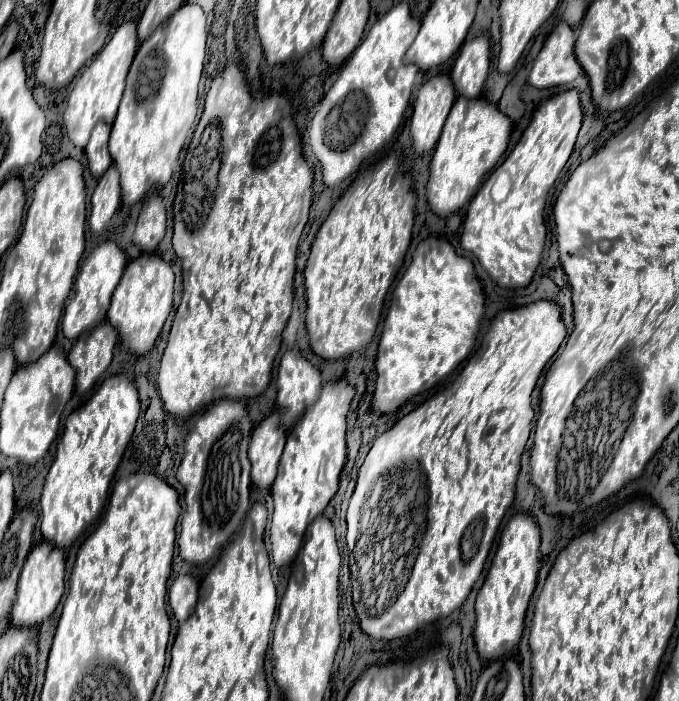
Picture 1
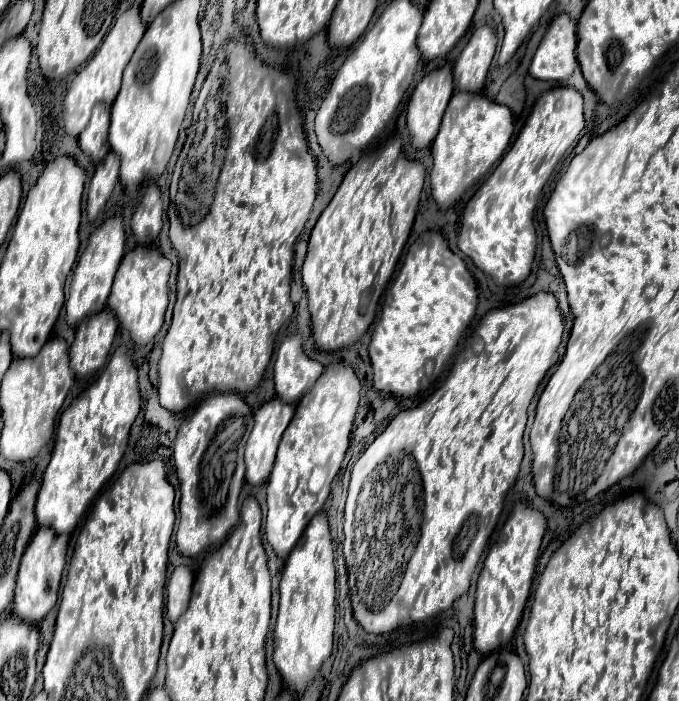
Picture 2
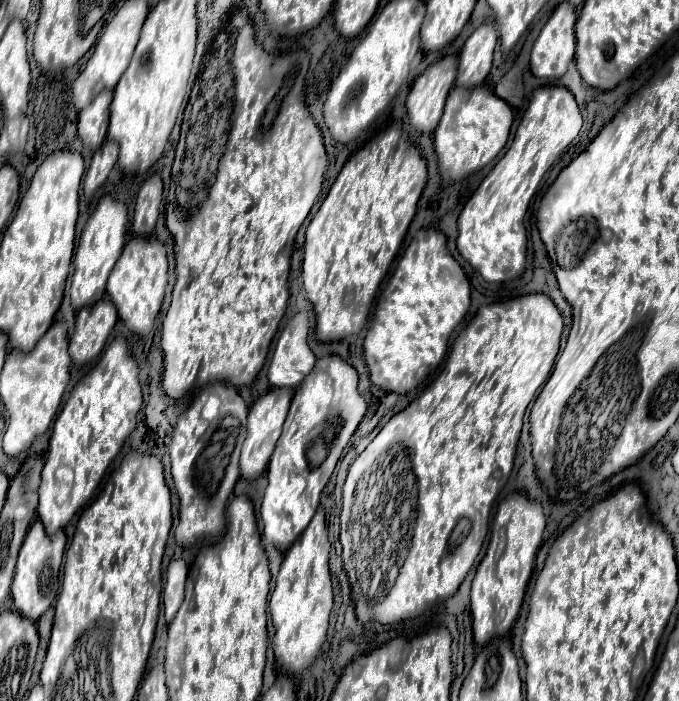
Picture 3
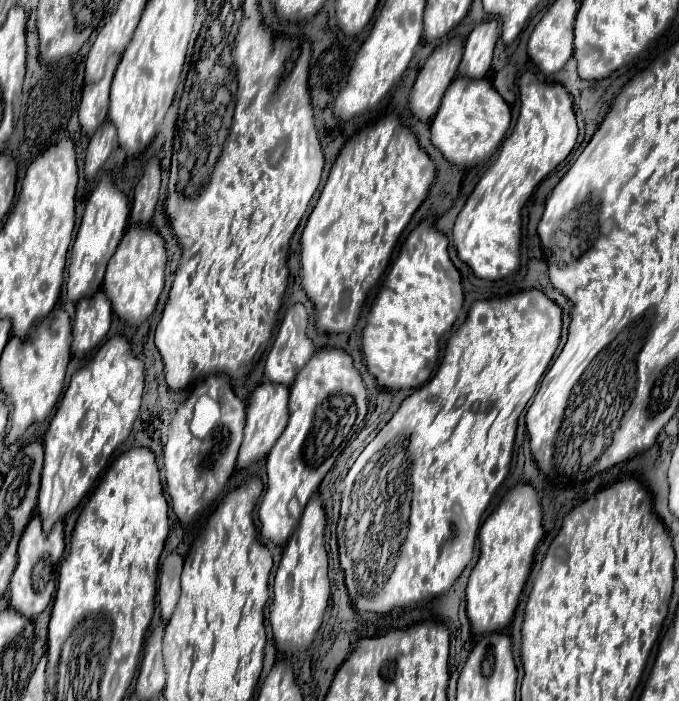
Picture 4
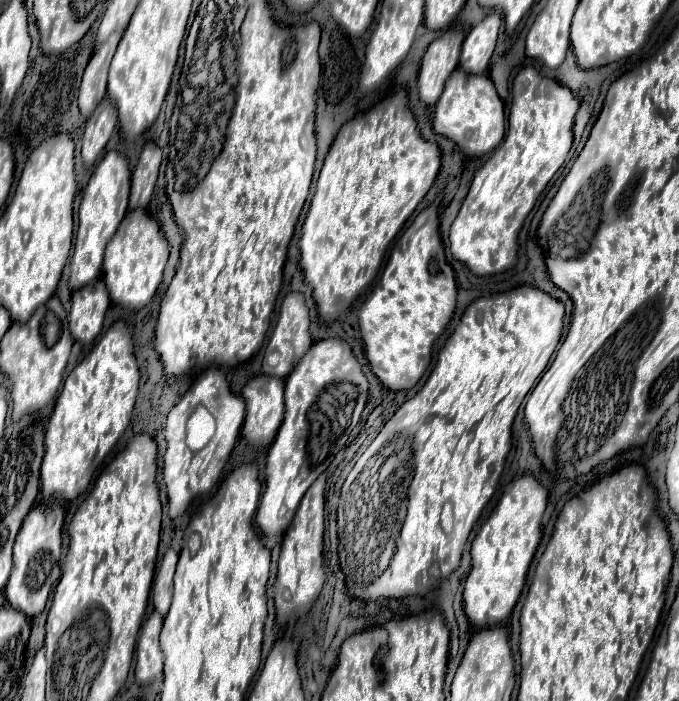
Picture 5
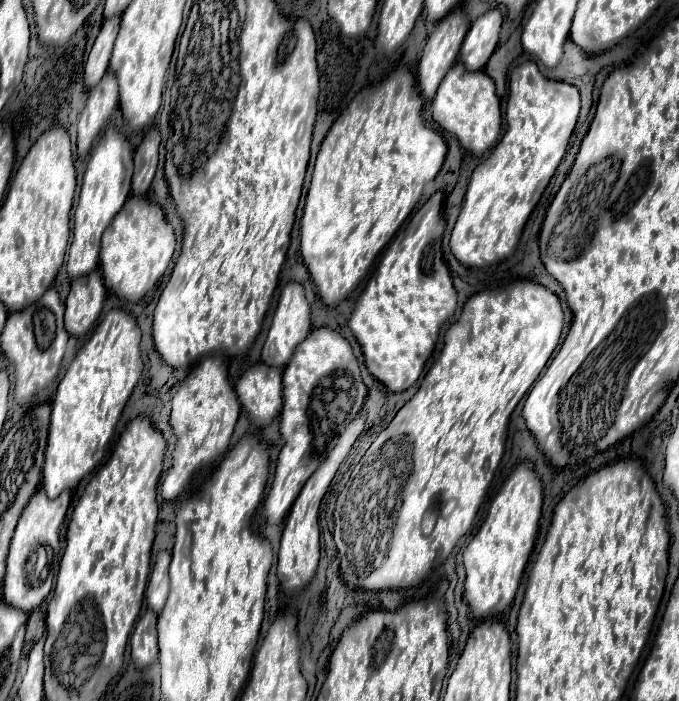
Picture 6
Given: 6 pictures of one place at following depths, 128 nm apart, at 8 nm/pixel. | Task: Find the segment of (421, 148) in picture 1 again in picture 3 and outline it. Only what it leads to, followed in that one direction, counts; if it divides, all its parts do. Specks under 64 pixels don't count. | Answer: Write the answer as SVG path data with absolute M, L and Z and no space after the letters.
M446 54L442 60L430 64L412 84L406 110L410 124L424 134L432 134L448 96L448 90L454 86L458 58L454 54Z

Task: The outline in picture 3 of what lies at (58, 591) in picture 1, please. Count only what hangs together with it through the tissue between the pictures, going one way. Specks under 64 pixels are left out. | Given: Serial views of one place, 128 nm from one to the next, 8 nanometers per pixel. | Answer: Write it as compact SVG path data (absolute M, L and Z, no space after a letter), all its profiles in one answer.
M36 520L20 548L16 576L12 582L12 602L16 610L30 620L38 620L52 604L52 598L40 590L40 572L52 556L52 542Z

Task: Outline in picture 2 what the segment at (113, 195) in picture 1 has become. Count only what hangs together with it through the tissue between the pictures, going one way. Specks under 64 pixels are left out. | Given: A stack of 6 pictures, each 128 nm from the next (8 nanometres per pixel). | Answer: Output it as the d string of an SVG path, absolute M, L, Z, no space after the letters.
M108 152L108 156L96 166L96 172L88 188L88 200L86 200L86 212L90 222L98 216L108 196L112 194L112 188L118 180L118 168L120 168L120 158L114 152Z

